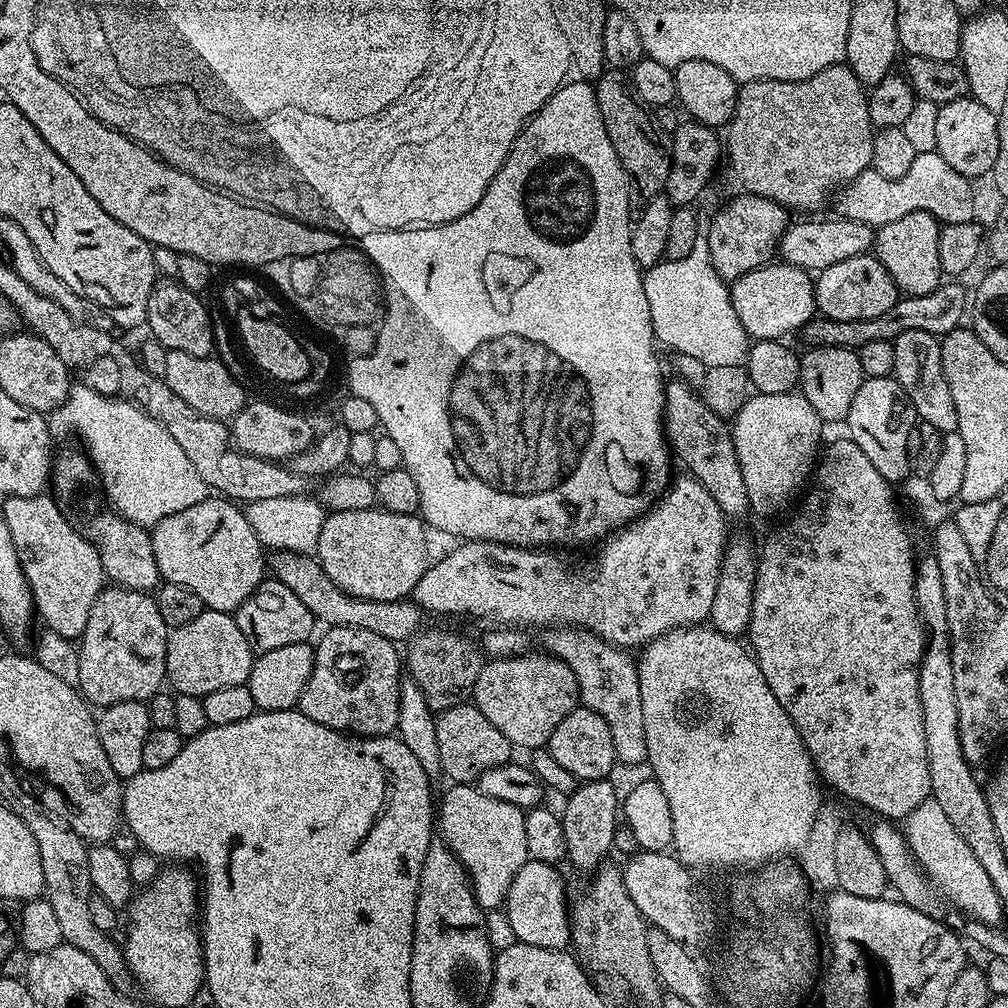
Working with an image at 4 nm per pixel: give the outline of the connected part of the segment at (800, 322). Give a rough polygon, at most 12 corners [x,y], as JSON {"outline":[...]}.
{"outline":[[769,262],[731,281],[753,341],[783,341],[818,312],[813,277]]}

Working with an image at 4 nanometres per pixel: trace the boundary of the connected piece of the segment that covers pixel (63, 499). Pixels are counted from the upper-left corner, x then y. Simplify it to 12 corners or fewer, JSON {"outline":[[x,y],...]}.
{"outline":[[83,451],[55,457],[50,488],[115,587],[161,583],[151,531],[105,507]]}

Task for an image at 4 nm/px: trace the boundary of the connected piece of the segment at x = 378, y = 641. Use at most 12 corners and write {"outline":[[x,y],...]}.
{"outline":[[329,627],[298,710],[335,732],[396,732],[402,656]]}

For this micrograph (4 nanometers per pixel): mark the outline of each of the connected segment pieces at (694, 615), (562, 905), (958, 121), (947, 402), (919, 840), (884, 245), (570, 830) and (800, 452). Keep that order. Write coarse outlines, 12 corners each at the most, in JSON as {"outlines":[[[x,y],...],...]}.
{"outlines":[[[691,474],[596,560],[464,540],[428,614],[585,628],[625,650],[705,623],[729,521]],[[528,860],[506,901],[517,941],[565,951],[561,869]],[[971,95],[941,104],[935,152],[958,174],[987,177],[997,113]],[[937,337],[892,341],[892,376],[917,417],[954,432],[958,410]],[[942,806],[903,820],[908,849],[967,919],[1001,923],[998,894]],[[915,212],[875,229],[874,255],[897,289],[942,283],[941,223]],[[611,779],[563,801],[567,863],[595,873],[616,844]],[[794,390],[753,393],[732,437],[754,514],[811,477],[824,421]]]}

